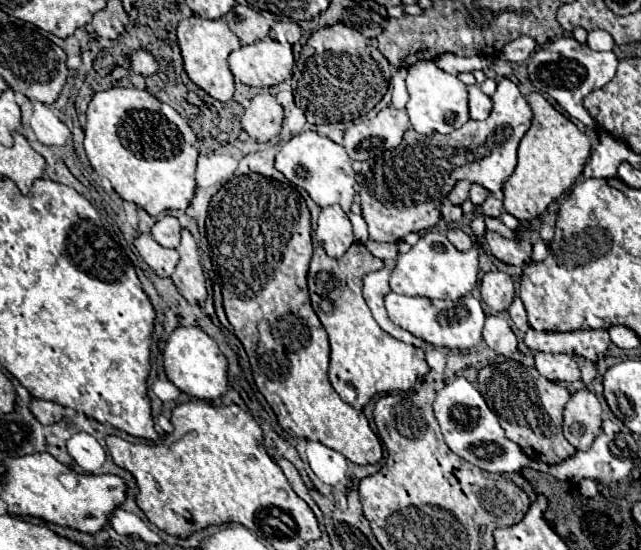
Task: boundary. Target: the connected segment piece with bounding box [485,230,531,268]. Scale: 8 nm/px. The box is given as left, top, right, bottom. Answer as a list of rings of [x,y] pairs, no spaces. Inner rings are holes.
[[[491,230],[485,232],[485,240],[491,248],[491,254],[505,264],[523,268],[531,256],[531,244],[527,240],[507,240]]]

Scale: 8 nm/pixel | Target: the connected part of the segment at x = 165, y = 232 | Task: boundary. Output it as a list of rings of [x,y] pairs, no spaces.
[[[165,214],[155,222],[155,226],[151,228],[151,234],[161,246],[177,248],[179,240],[181,240],[181,224],[175,216]]]

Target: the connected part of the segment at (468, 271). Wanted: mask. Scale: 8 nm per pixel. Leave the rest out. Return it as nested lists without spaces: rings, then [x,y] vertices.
[[[427,232],[419,242],[405,254],[399,254],[399,260],[391,272],[389,286],[397,294],[407,296],[427,296],[441,300],[459,300],[477,286],[479,272],[479,244],[474,243],[467,252],[459,252],[443,234]]]

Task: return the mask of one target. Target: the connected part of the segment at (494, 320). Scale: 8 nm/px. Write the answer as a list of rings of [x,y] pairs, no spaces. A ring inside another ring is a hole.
[[[487,316],[483,328],[483,340],[489,348],[503,356],[511,356],[517,350],[517,336],[513,334],[509,322],[501,316]]]

